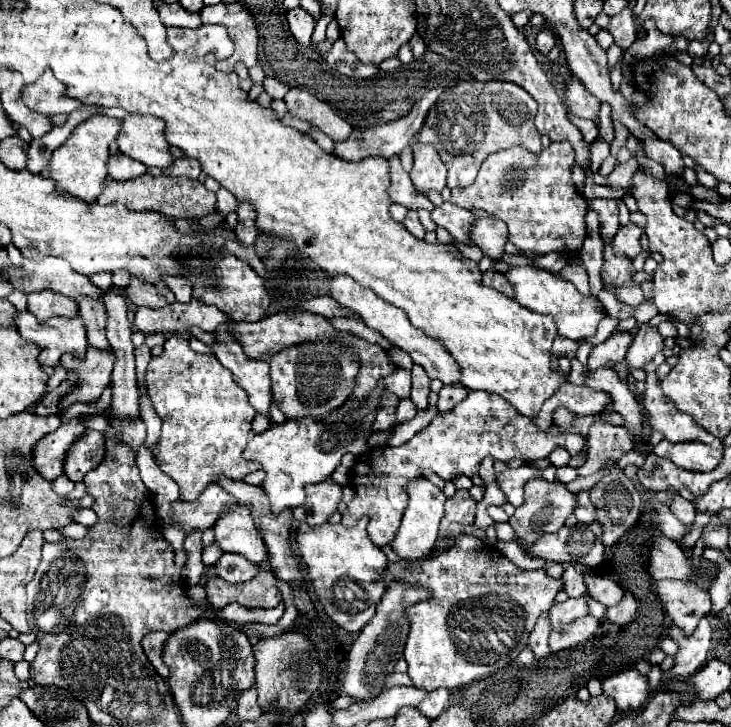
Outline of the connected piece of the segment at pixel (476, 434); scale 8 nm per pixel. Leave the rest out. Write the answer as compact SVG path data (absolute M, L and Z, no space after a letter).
M469 391L469 395L457 403L449 413L437 415L423 431L419 431L411 441L399 447L371 449L357 461L363 463L363 473L349 473L349 485L355 489L355 499L349 501L341 523L345 527L355 525L361 517L369 517L369 537L377 547L389 545L401 525L403 511L407 507L407 493L403 487L421 475L421 469L435 471L443 481L451 481L455 473L467 477L479 471L485 457L499 461L523 459L535 461L545 459L555 447L563 447L571 457L579 457L585 451L585 437L575 429L561 429L551 423L549 429L539 429L533 417L519 415L509 403L503 403L499 395L489 395L485 391Z

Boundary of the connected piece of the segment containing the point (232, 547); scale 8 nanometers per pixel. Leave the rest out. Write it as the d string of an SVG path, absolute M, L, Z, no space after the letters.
M231 507L215 523L215 543L227 553L239 553L253 563L267 561L267 545L263 543L251 511L247 507Z

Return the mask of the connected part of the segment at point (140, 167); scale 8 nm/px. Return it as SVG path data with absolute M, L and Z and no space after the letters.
M117 153L109 159L109 177L115 179L115 181L127 181L127 179L133 179L133 177L139 177L147 171L147 167L123 153Z

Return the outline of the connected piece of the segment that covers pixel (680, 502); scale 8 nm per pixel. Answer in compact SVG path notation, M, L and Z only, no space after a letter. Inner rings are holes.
M673 493L673 497L675 499L673 499L673 505L671 505L671 511L675 513L675 517L679 517L681 523L693 523L693 519L697 515L695 507L689 501L685 501L681 495L677 495L677 493Z

